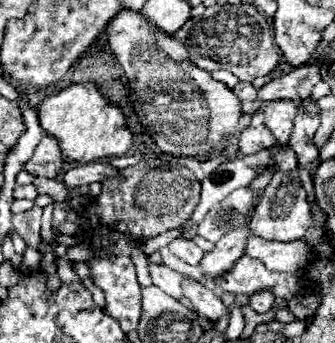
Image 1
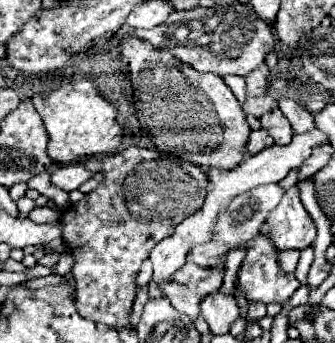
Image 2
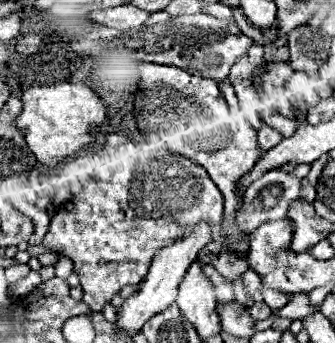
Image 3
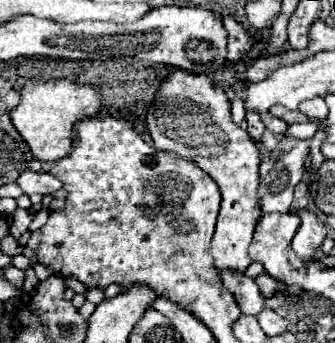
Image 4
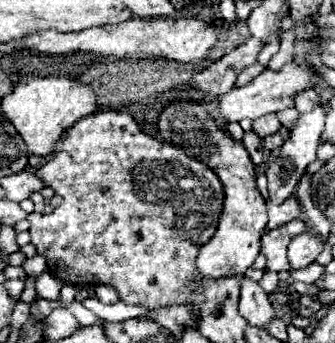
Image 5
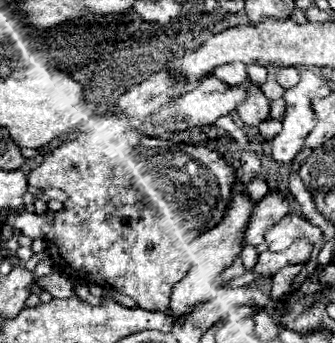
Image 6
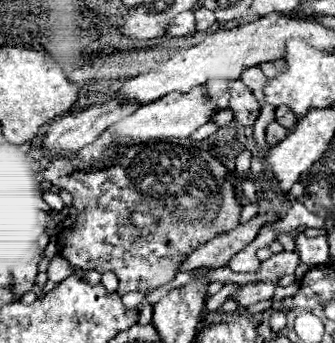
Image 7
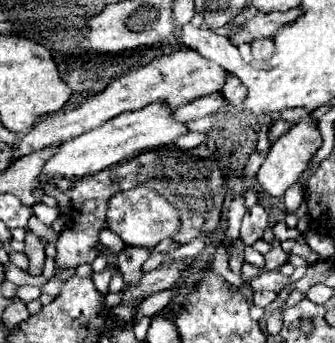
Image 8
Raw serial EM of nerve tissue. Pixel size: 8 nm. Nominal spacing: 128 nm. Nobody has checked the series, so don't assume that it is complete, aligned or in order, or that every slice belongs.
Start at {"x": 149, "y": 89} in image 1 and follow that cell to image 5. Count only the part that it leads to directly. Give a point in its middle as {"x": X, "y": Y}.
{"x": 235, "y": 247}

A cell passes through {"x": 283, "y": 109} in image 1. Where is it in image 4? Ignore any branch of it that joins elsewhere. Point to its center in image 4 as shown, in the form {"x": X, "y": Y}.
{"x": 275, "y": 125}

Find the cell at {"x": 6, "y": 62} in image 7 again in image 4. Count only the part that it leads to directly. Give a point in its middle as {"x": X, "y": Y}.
{"x": 46, "y": 117}

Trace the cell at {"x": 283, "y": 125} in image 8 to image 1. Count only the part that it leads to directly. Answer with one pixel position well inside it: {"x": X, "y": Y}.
{"x": 254, "y": 140}

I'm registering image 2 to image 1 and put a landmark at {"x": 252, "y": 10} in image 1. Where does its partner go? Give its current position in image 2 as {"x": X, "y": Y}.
{"x": 251, "y": 6}

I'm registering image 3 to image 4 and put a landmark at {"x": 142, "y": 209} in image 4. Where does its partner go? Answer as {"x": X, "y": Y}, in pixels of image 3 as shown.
{"x": 141, "y": 209}

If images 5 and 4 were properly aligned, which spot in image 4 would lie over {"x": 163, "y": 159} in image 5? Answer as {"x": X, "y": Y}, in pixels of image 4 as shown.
{"x": 167, "y": 160}

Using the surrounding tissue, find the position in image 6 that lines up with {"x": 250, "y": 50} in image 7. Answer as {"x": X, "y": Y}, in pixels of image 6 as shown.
{"x": 245, "y": 45}

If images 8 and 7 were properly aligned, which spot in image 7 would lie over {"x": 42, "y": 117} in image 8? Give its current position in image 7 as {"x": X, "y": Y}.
{"x": 43, "y": 118}

